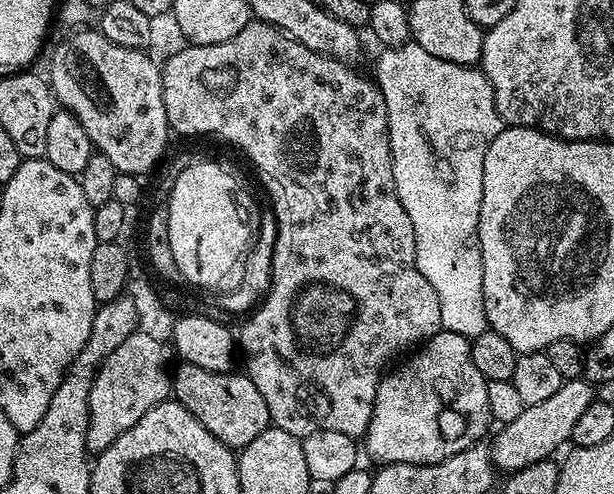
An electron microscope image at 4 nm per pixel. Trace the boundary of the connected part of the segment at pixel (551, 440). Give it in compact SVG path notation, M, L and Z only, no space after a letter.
M583 378L578 380L566 380L563 386L550 398L542 402L534 402L527 405L514 422L503 425L499 429L500 433L493 438L490 443L492 463L497 469L511 474L519 468L530 466L539 460L549 459L553 455L555 448L560 448L568 441L571 441L574 425L578 422L578 417L586 411L586 406L590 406L593 400L597 399L598 392L589 380Z

